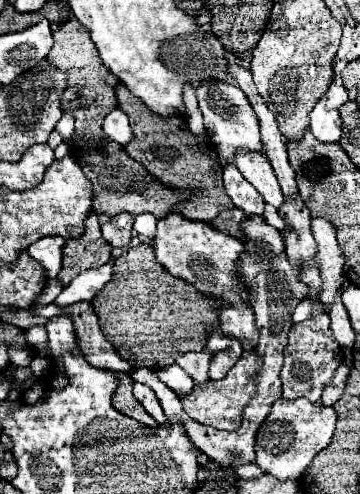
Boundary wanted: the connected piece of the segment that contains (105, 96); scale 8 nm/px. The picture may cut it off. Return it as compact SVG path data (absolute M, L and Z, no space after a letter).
M74 18L62 22L54 30L54 46L48 52L48 62L56 64L68 74L70 84L62 94L62 110L76 118L76 132L86 138L100 138L104 116L118 106L114 96L114 86L118 84L118 78L102 64L102 58L98 56L90 32Z

